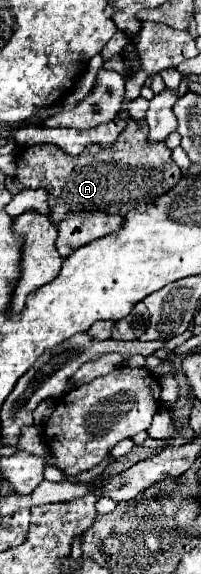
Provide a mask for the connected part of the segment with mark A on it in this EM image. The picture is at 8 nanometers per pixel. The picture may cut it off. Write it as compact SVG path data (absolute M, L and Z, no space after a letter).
M130 118L112 148L88 146L80 156L70 156L52 144L28 146L16 156L16 178L24 188L48 190L50 220L54 224L58 224L58 218L64 218L64 214L82 210L110 210L120 216L130 210L146 210L158 194L164 194L182 178L166 144L146 142L146 130L146 122Z

